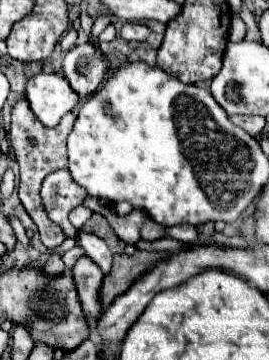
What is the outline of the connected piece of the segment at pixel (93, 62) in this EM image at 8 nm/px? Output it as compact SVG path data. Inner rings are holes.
M91 43L73 47L63 61L63 73L79 97L97 91L105 79L105 71L107 65L101 57L95 57L95 45Z

